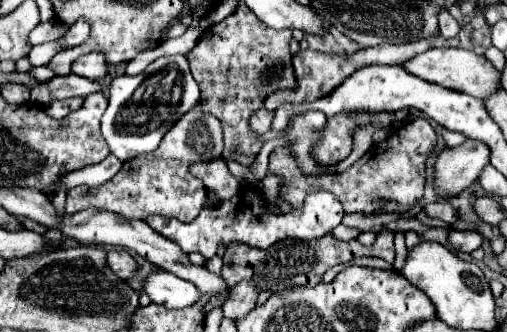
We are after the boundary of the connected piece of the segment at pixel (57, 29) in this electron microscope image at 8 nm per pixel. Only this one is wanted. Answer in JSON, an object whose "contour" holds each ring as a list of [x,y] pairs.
{"contour":[[[47,20],[47,22],[41,22],[31,34],[29,34],[29,42],[31,44],[43,44],[43,42],[51,42],[51,40],[57,40],[61,38],[63,34],[67,32],[67,24],[63,20]]]}

